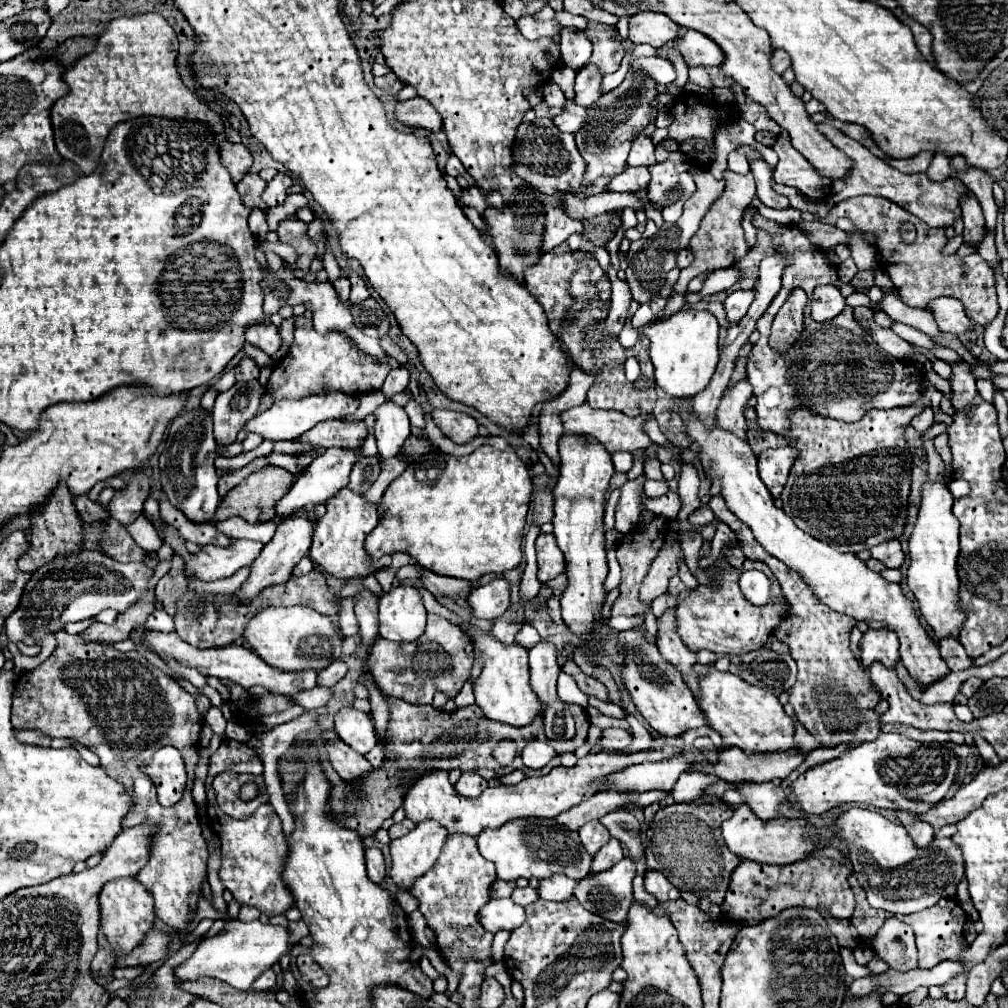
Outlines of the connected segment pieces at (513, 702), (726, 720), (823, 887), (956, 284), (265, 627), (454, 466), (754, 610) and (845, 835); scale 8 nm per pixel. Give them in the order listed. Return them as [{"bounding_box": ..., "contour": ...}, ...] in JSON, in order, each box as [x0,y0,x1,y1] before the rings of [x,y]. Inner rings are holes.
[{"bounding_box":[463,627,541,727],"contour":[[[463,627],[463,631],[469,635],[475,651],[475,661],[483,661],[483,669],[479,677],[473,679],[473,693],[475,703],[483,709],[483,713],[493,719],[507,725],[523,727],[533,721],[537,715],[541,703],[535,695],[535,691],[529,685],[529,665],[527,665],[527,651],[525,647],[511,643],[505,645],[497,637],[493,637],[491,631],[483,631],[479,627]]]},{"bounding_box":[695,663,797,751],"contour":[[[711,663],[707,665],[707,673],[699,675],[699,691],[695,701],[707,715],[707,725],[721,733],[725,747],[741,747],[745,751],[797,751],[793,741],[795,723],[785,715],[783,705],[769,689],[753,687],[739,675],[719,671]]]},{"bounding_box":[721,859,855,925],"contour":[[[805,859],[791,865],[761,865],[755,861],[741,861],[733,871],[731,883],[721,905],[721,911],[739,925],[761,923],[775,917],[789,907],[827,909],[837,919],[849,919],[855,909],[855,897],[847,883],[851,869],[839,859]]]},{"bounding_box":[813,195,999,327],"contour":[[[859,195],[853,199],[845,199],[841,203],[833,205],[829,209],[827,217],[819,217],[817,213],[813,213],[813,217],[821,219],[825,223],[835,223],[839,217],[847,217],[853,221],[853,225],[859,231],[875,235],[875,239],[877,239],[875,247],[879,251],[877,267],[883,269],[891,277],[891,281],[893,281],[895,289],[899,291],[899,297],[905,305],[929,311],[929,303],[933,299],[943,297],[943,295],[953,295],[953,297],[961,299],[963,305],[967,305],[967,317],[973,319],[979,327],[989,327],[991,321],[997,317],[999,303],[997,303],[997,295],[995,295],[993,269],[989,267],[987,261],[983,261],[983,257],[979,253],[973,253],[967,257],[959,257],[957,253],[943,255],[943,247],[947,243],[945,229],[927,227],[923,221],[913,217],[909,211],[905,211],[897,203],[887,201],[883,197],[871,197],[871,195]],[[905,221],[911,221],[917,229],[915,243],[903,243],[899,237],[899,225]]]},{"bounding_box":[235,605,343,671],"contour":[[[295,605],[295,607],[267,607],[259,611],[247,623],[243,637],[239,637],[235,643],[237,645],[249,643],[265,663],[281,671],[303,671],[303,669],[321,671],[341,657],[343,639],[329,615],[319,615],[319,611],[311,607]]]},{"bounding_box":[365,445,533,581],"contour":[[[481,445],[465,457],[453,457],[447,453],[431,451],[411,461],[403,475],[387,487],[379,503],[379,527],[375,527],[367,535],[365,549],[375,559],[385,553],[393,555],[395,551],[405,551],[421,567],[433,573],[467,581],[477,581],[487,573],[503,575],[505,571],[515,569],[523,559],[521,539],[525,529],[525,517],[529,511],[531,491],[533,483],[529,469],[515,455],[513,447],[497,451],[491,445]]]},{"bounding_box":[675,557,787,655],"contour":[[[719,557],[713,565],[705,569],[715,585],[697,587],[677,605],[677,611],[675,611],[679,637],[691,651],[707,649],[717,655],[743,655],[743,653],[761,649],[769,641],[771,631],[775,631],[777,625],[787,617],[787,601],[783,599],[779,581],[775,579],[767,563],[745,559],[743,569],[761,569],[771,579],[773,605],[769,603],[767,607],[753,607],[751,603],[747,603],[737,585],[739,573],[735,573],[735,569],[727,563],[727,559]]]},{"bounding_box":[833,807,965,915],"contour":[[[853,807],[837,815],[833,831],[837,837],[847,841],[849,847],[845,853],[853,863],[855,875],[865,889],[871,907],[907,915],[923,911],[939,899],[955,899],[957,883],[965,873],[961,853],[949,837],[933,839],[927,849],[919,849],[913,845],[901,823],[889,821],[881,813],[861,807]]]}]

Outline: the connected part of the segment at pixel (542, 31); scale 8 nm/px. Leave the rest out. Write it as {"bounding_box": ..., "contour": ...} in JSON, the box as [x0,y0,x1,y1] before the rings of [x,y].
{"bounding_box":[517,13,563,39],"contour":[[[535,13],[531,15],[523,15],[519,21],[517,21],[517,27],[519,31],[527,37],[527,39],[539,39],[541,35],[561,35],[563,31],[563,25],[557,21],[557,19],[549,19],[549,21],[541,21],[535,17]]]}

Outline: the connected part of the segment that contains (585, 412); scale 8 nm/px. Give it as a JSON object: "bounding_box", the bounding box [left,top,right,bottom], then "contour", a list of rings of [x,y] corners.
{"bounding_box":[561,403,651,453],"contour":[[[587,403],[579,405],[579,407],[571,407],[567,411],[561,413],[561,421],[565,427],[565,433],[581,433],[581,435],[591,435],[593,439],[597,439],[609,453],[617,453],[617,451],[637,451],[643,447],[651,445],[651,439],[643,433],[641,423],[643,423],[643,415],[639,417],[629,417],[621,411],[609,411],[609,409],[593,409]]]}

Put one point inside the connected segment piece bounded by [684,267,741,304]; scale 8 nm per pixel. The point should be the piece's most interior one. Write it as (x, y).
(720, 280)

